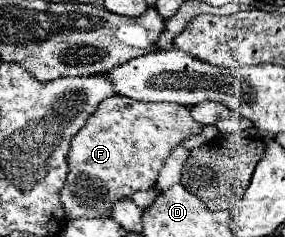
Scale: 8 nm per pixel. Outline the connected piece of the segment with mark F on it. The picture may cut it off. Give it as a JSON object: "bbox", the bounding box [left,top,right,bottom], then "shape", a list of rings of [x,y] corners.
{"bbox":[61,95,201,221],"shape":[[[121,95],[101,101],[87,125],[71,139],[69,173],[61,189],[65,217],[69,221],[81,217],[101,219],[111,215],[111,207],[119,199],[155,187],[171,149],[201,129],[201,123],[193,123],[189,109],[177,103],[141,103]]]}

